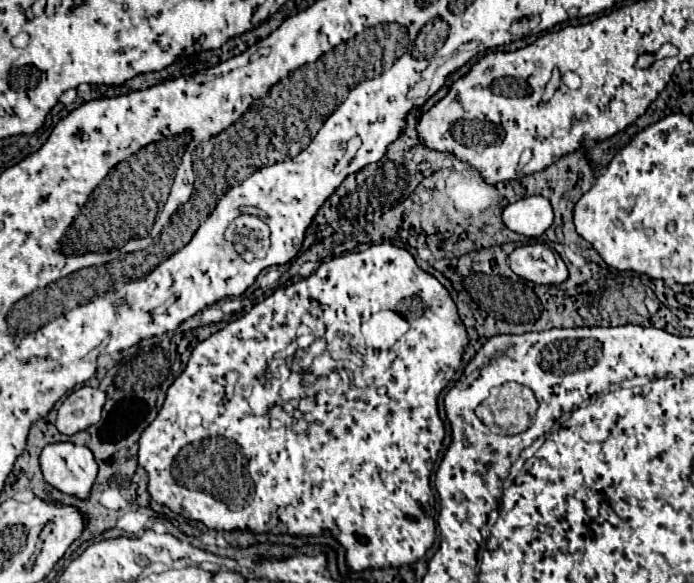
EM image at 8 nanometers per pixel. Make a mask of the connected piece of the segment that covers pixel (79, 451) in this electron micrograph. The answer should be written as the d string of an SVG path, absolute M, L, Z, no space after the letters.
M62 441L62 443L50 443L42 449L42 455L40 455L40 467L42 467L42 473L44 473L44 479L56 487L58 491L62 493L68 493L68 495L76 495L76 497L82 497L86 499L88 493L90 493L90 487L96 479L96 473L98 473L98 465L94 461L94 455L92 451L86 447L86 445L74 445L70 441Z

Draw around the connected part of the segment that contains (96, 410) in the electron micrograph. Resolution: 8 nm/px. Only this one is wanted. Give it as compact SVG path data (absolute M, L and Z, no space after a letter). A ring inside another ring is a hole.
M80 387L74 389L60 405L56 427L64 435L74 435L82 429L88 429L90 425L96 425L100 421L102 407L106 403L106 393L94 387Z

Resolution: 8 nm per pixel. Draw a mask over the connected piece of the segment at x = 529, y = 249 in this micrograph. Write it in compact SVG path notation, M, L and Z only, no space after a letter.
M532 243L516 247L508 257L510 269L532 283L554 285L568 277L568 269L558 253L554 253L544 243Z

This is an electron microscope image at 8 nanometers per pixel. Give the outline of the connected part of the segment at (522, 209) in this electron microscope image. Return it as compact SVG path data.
M541 195L522 197L504 209L504 225L526 237L540 237L552 225L550 201Z

